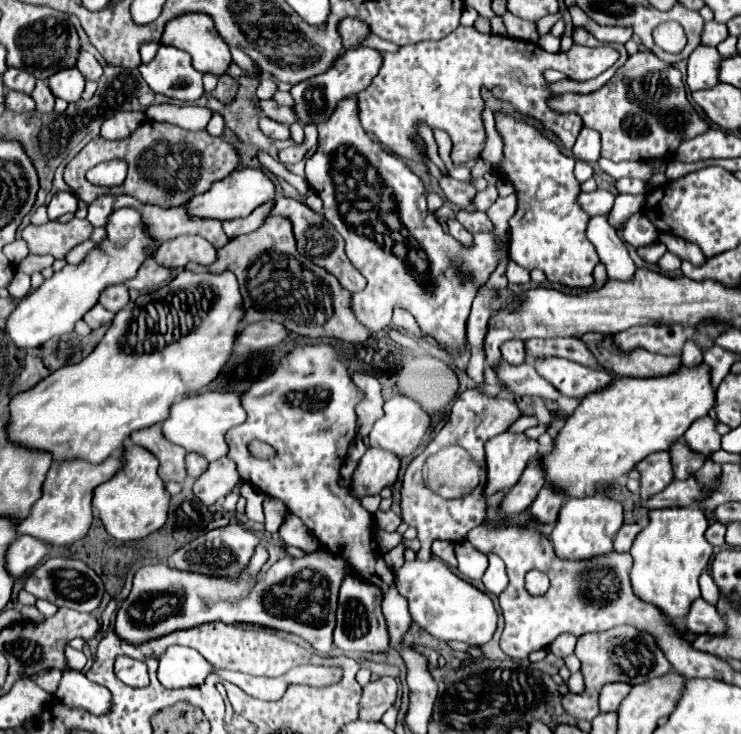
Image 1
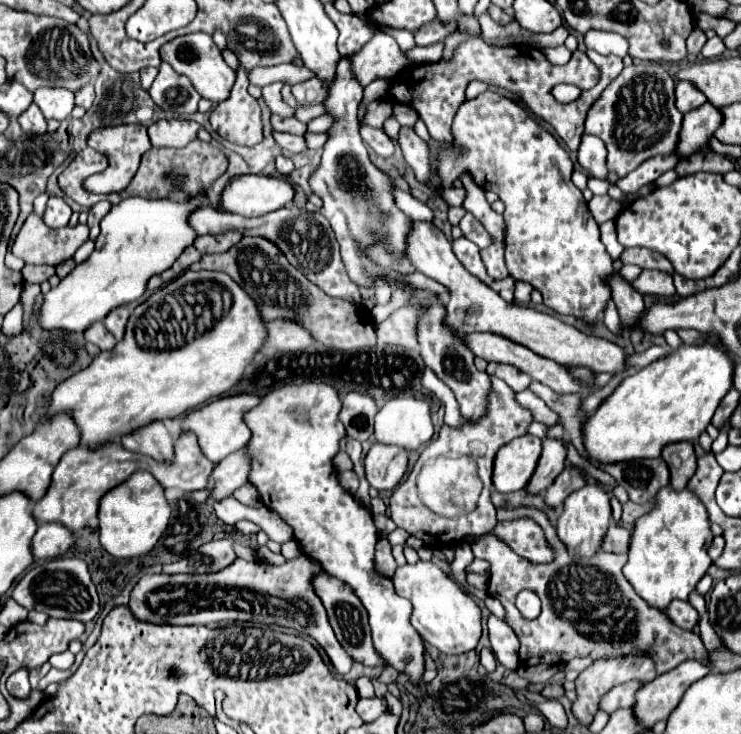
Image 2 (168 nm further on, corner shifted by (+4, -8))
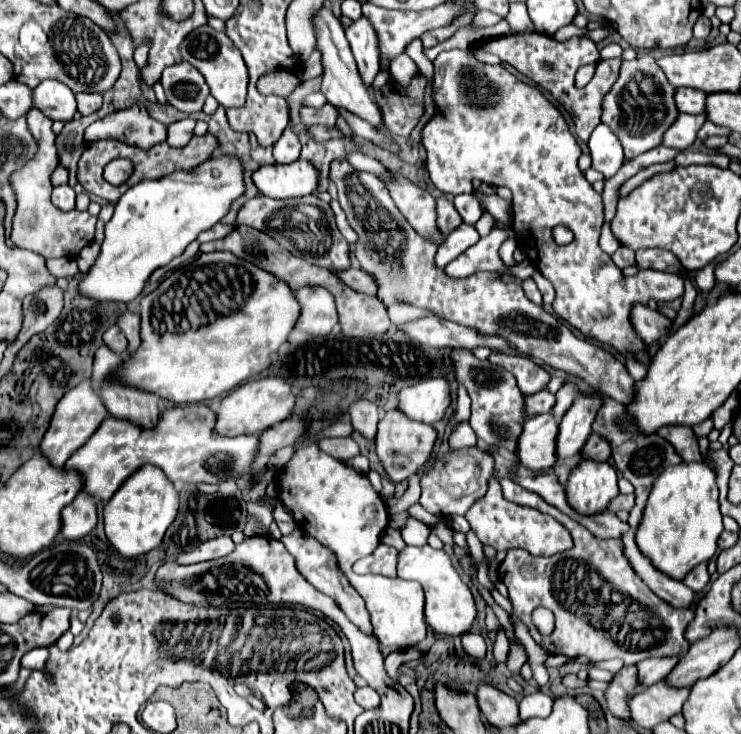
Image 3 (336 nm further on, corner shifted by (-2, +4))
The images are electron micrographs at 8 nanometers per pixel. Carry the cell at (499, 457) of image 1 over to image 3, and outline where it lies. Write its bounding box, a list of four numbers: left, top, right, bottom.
[518,414,558,472]

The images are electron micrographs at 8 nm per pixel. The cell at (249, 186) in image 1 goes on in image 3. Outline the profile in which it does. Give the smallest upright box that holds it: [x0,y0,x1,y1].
[254,158,318,198]

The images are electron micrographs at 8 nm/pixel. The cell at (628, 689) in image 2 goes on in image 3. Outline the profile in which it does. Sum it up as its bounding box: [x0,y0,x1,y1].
[636,656,680,686]

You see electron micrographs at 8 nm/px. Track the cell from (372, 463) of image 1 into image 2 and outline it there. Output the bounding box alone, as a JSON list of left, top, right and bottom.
[364,444,408,492]

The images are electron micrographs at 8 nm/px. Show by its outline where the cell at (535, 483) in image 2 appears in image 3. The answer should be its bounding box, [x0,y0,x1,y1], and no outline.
[558,390,602,458]

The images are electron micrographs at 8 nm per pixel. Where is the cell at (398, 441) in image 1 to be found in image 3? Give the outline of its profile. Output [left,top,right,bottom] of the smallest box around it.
[398,378,450,424]

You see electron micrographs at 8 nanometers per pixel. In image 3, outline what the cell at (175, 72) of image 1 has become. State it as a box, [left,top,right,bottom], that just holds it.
[160,62,210,114]

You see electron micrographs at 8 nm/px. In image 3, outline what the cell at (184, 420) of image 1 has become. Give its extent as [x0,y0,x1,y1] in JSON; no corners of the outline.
[216,378,296,436]

